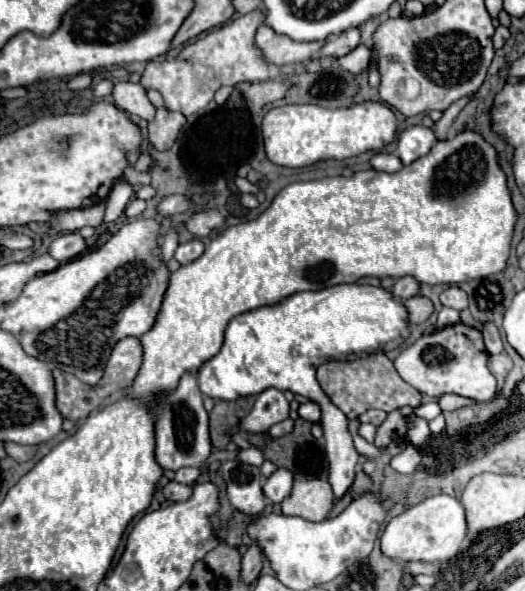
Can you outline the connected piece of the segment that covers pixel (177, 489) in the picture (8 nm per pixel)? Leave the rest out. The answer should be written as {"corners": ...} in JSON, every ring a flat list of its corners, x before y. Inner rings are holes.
{"corners":[[169,481,169,485,165,485,161,491,169,501,187,501,187,497,191,497,191,487,177,481]]}

